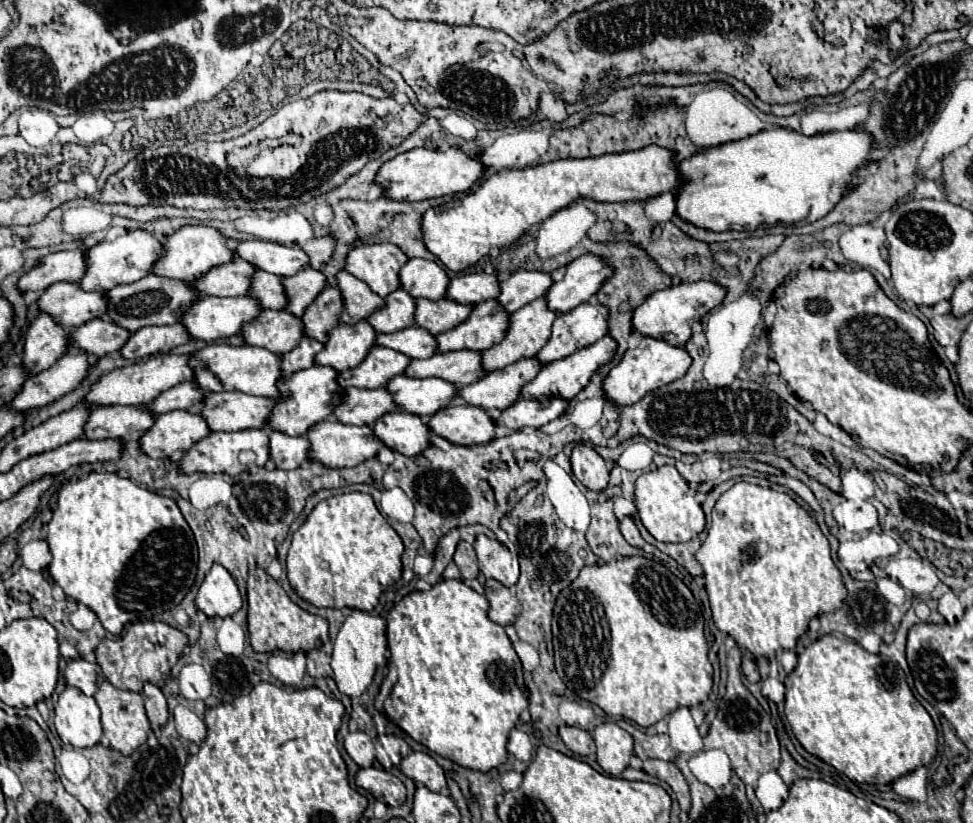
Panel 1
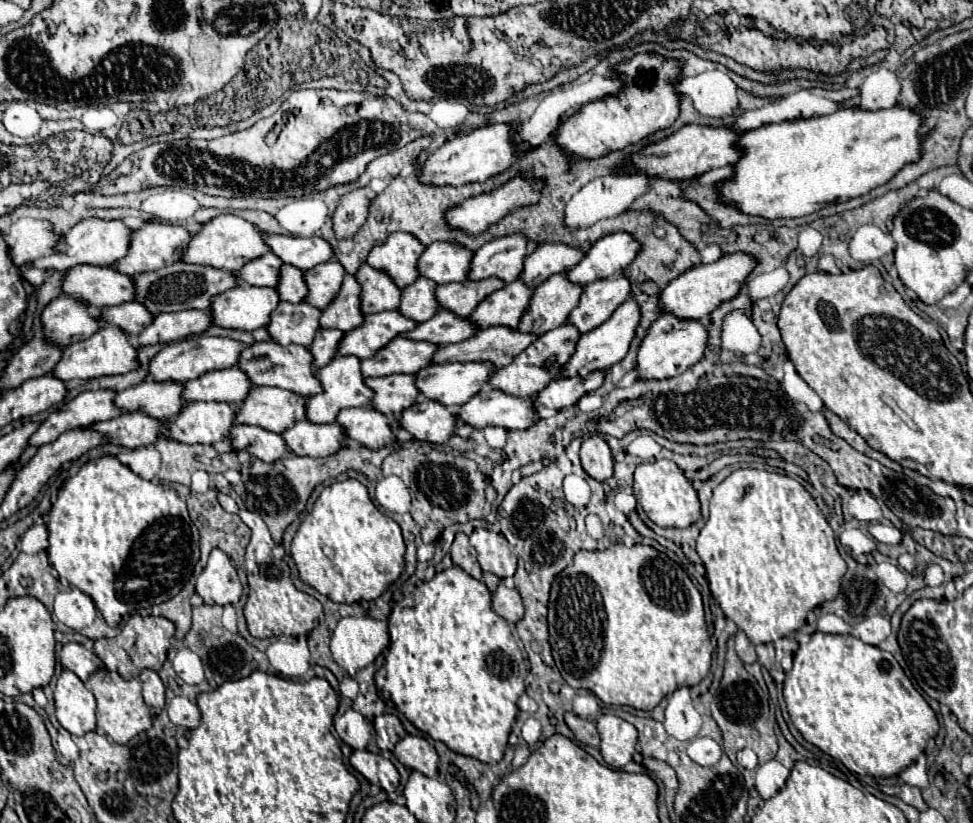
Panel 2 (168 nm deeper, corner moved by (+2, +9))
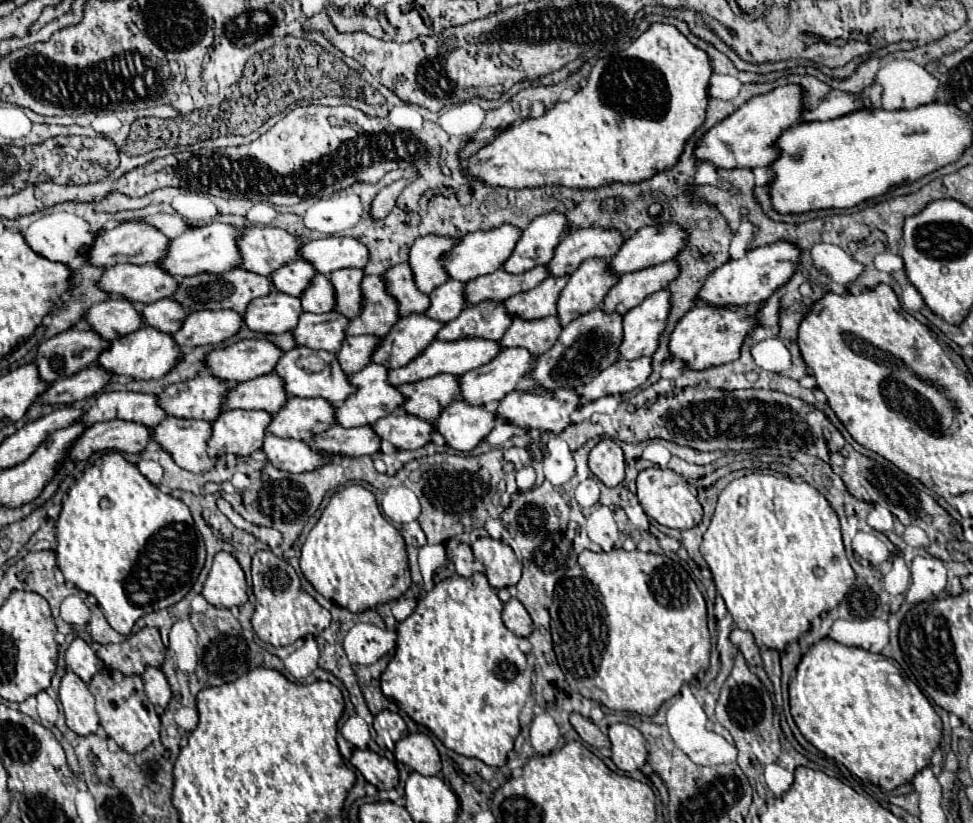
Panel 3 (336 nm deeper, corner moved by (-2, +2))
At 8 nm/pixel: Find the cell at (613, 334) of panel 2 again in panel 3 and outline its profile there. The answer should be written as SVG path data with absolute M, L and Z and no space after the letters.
M661 290L647 296L639 306L623 316L625 340L621 342L619 352L625 360L655 354L659 338L665 332L669 308L669 290Z

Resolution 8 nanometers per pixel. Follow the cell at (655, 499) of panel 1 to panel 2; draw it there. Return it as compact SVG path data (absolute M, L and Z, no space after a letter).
M657 459L653 463L641 463L635 469L633 495L643 507L645 515L659 527L677 527L685 529L701 519L701 507L693 485L687 481L683 471L667 459Z

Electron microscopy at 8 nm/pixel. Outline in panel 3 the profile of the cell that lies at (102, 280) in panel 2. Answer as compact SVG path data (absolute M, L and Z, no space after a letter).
M117 264L105 268L99 286L105 292L121 294L133 304L151 304L177 292L177 278L159 264Z

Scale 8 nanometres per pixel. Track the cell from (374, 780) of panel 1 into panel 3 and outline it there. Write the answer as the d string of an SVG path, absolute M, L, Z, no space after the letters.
M353 750L349 762L379 790L391 790L399 784L397 766L373 750Z

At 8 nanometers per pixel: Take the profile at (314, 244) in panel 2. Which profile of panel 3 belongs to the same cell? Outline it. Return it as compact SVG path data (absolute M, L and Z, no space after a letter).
M325 238L301 246L301 258L311 262L317 272L331 274L341 268L365 268L369 250L355 238Z

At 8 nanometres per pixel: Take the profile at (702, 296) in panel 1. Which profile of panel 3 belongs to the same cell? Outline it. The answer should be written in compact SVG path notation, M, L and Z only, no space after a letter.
M777 240L767 246L751 248L743 258L731 260L721 268L717 268L715 272L711 272L699 292L699 300L713 306L723 306L723 304L747 306L765 302L775 290L779 290L791 280L799 262L801 262L801 250L797 248L797 244L789 240Z

